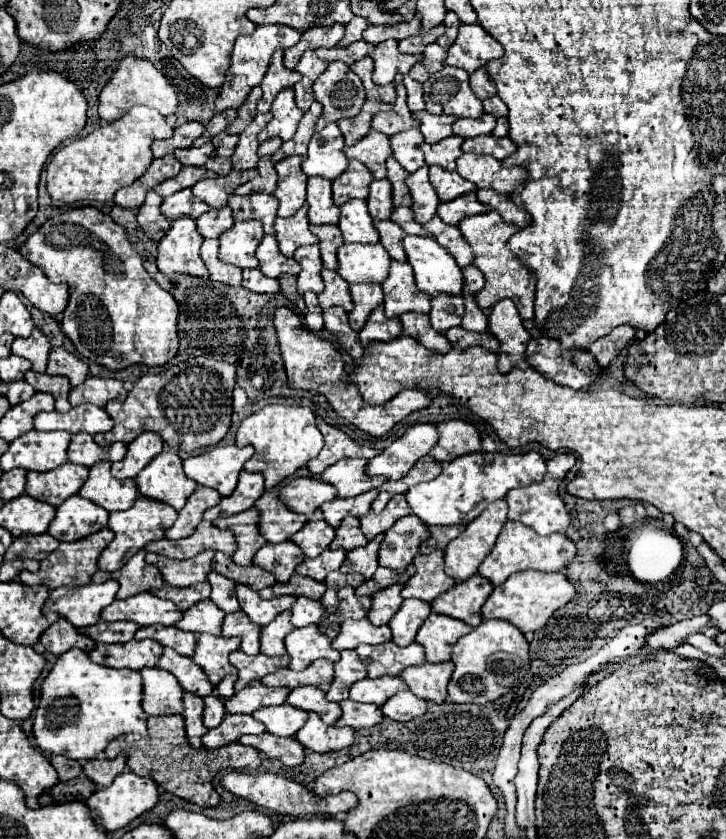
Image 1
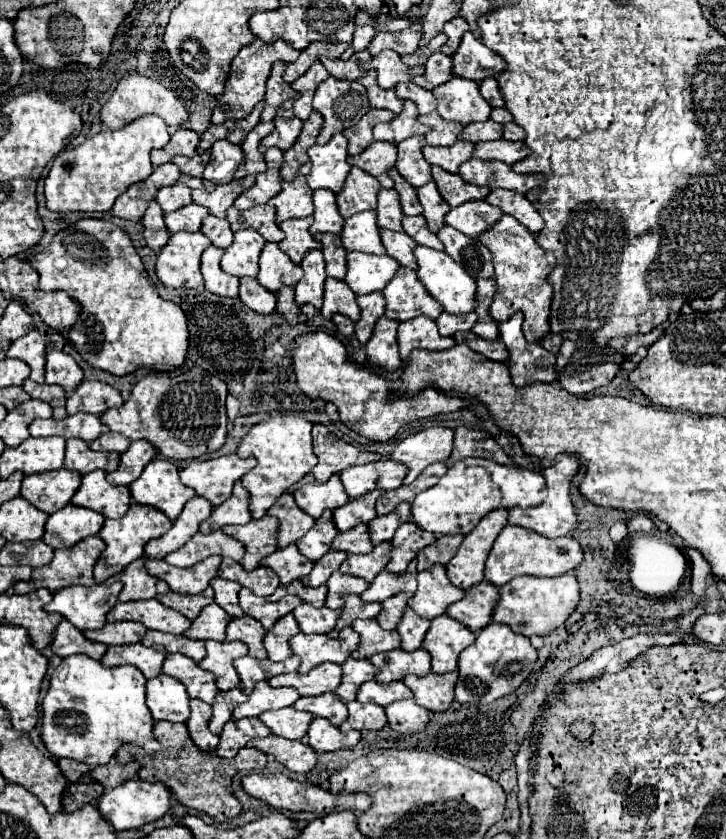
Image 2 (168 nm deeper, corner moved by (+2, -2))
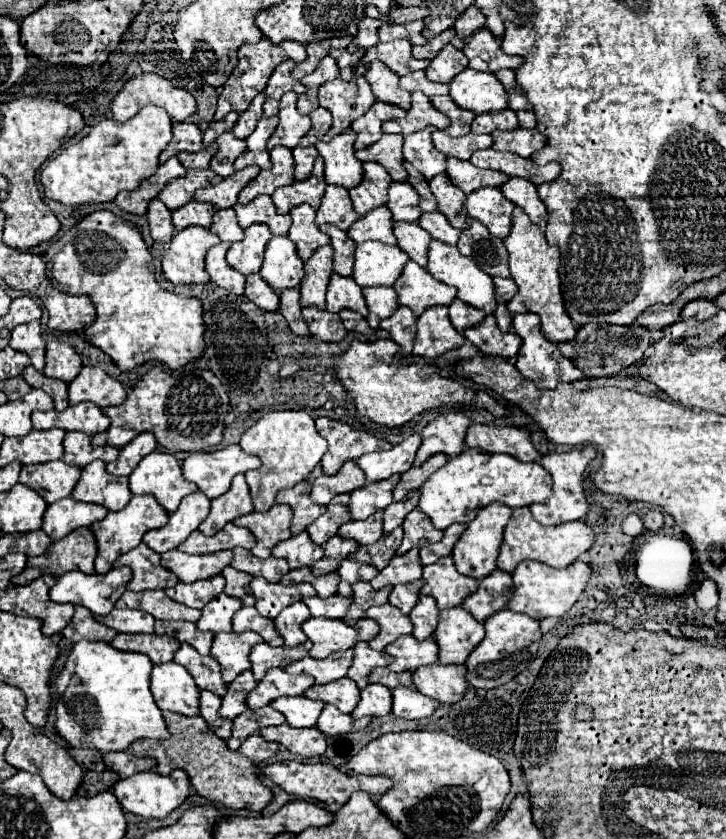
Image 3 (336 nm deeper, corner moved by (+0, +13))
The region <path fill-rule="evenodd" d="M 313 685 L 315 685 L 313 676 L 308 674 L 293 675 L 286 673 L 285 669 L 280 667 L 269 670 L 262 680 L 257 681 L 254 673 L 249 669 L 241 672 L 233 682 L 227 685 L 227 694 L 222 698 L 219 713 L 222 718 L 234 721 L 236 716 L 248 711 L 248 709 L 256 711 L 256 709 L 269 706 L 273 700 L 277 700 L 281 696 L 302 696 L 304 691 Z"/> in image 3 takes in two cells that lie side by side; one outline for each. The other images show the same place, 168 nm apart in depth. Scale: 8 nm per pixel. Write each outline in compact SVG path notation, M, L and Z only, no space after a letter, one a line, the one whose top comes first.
M280 667L267 672L262 680L258 681L256 688L247 697L248 708L256 711L281 696L302 696L304 691L315 685L313 676L308 674L290 674Z
M252 670L241 672L233 682L227 685L227 694L222 698L219 713L222 718L233 720L248 711L247 697L256 688L258 681Z

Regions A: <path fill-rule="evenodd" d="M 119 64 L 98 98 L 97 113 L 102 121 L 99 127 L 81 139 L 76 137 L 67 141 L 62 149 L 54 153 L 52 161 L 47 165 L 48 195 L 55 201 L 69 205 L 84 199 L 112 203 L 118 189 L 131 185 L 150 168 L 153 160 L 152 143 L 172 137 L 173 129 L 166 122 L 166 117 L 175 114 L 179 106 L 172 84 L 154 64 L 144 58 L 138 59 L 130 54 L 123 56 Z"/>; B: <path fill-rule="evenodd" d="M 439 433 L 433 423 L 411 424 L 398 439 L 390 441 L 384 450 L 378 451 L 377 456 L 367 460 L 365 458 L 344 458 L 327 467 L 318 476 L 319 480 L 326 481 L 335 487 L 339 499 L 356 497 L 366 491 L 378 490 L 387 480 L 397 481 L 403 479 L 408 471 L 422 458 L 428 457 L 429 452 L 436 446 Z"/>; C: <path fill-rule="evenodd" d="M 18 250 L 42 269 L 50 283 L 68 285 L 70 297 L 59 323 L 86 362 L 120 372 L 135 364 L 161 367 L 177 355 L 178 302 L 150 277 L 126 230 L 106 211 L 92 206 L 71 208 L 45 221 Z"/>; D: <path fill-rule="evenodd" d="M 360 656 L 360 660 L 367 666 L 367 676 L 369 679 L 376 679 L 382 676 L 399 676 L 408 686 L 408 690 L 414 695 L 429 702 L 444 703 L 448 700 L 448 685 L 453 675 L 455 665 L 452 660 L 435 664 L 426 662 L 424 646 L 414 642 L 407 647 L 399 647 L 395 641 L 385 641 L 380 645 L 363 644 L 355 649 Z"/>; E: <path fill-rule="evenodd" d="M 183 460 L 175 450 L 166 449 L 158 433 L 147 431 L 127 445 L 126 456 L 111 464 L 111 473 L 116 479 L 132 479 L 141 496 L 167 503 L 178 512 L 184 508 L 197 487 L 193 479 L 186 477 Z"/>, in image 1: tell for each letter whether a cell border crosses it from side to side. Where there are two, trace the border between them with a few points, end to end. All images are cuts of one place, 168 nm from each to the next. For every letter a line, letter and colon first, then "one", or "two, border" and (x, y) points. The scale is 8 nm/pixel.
A: two, border (165, 118), (153, 107), (145, 104), (136, 104), (120, 118), (112, 121), (102, 121)
B: two, border (368, 460), (365, 469), (371, 475), (380, 475), (387, 479)
C: one
D: two, border (427, 662), (406, 666), (399, 675)
E: two, border (165, 449), (157, 454), (133, 479)

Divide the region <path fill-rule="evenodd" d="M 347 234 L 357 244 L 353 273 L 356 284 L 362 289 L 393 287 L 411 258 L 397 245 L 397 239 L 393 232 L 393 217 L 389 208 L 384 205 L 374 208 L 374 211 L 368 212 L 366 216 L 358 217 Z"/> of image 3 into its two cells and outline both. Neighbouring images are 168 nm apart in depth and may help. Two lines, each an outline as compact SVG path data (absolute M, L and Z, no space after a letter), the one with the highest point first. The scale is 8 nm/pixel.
M385 205L374 208L374 211L368 212L366 216L358 217L347 234L357 245L366 241L397 245L397 239L393 232L393 217L391 211Z
M366 241L357 245L353 277L360 288L393 287L402 275L406 263L411 260L398 245L386 245L378 241Z

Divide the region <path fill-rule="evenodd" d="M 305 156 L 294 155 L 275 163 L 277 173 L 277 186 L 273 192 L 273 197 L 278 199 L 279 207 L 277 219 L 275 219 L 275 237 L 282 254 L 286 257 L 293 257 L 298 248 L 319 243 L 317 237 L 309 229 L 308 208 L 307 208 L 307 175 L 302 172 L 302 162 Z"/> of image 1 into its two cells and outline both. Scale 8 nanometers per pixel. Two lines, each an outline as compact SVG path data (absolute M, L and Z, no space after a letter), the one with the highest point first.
M294 155L275 163L277 186L273 197L278 199L277 218L290 218L307 204L307 175L302 172L305 156Z
M307 204L290 218L275 219L275 237L281 253L286 257L293 257L298 248L319 243L309 226Z

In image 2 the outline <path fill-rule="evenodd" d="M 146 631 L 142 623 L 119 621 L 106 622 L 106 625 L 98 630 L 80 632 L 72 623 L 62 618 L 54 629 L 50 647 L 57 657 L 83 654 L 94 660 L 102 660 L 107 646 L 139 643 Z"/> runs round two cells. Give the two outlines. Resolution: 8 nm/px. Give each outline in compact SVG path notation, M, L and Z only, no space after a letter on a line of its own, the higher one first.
M62 618L52 634L50 647L57 657L68 657L75 654L88 655L94 660L102 660L105 655L107 646L103 643L89 641L72 623Z
M134 621L106 622L98 630L83 631L89 641L103 643L106 646L118 646L139 643L146 634L146 627Z

